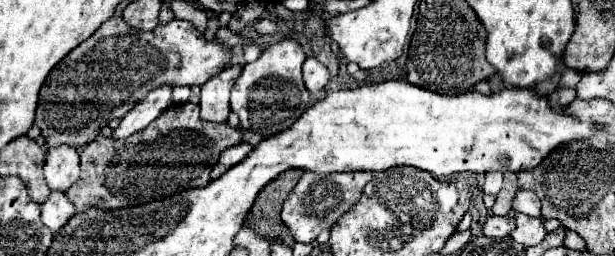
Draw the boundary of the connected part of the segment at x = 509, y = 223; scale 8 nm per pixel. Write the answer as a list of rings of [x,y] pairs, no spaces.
[[[490,215],[488,217],[488,221],[484,223],[484,235],[486,237],[506,237],[506,235],[510,235],[512,233],[512,229],[516,227],[516,221],[514,221],[514,217],[496,217],[496,215]]]

